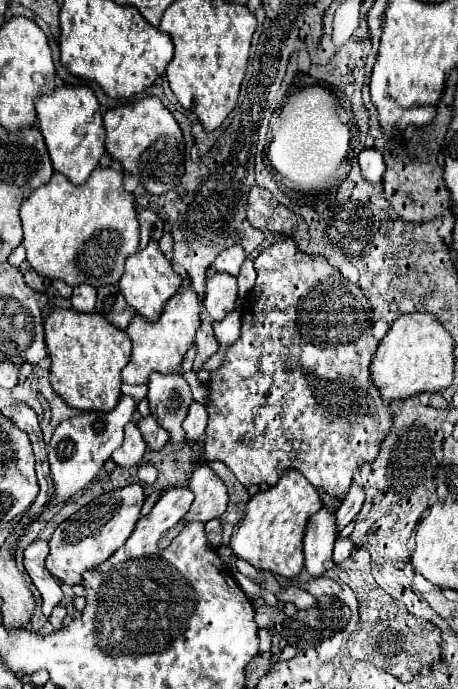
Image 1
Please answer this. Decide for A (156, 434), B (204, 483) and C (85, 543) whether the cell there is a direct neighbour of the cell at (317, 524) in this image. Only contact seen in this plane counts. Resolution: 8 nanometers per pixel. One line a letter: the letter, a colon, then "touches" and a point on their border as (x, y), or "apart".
A: apart
B: apart
C: apart

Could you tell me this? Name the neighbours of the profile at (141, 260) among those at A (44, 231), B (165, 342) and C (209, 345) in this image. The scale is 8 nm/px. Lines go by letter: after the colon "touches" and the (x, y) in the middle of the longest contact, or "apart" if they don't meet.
A: touches (124, 266)
B: touches (162, 310)
C: apart

